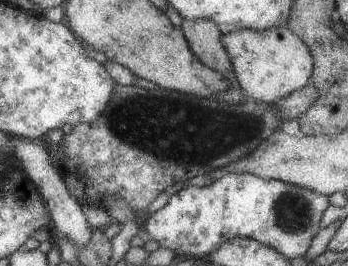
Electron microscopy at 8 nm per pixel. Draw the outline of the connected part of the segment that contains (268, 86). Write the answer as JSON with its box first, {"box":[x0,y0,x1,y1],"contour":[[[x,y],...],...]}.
{"box":[221,27,315,105],"contour":[[[273,27],[266,30],[249,28],[235,30],[222,36],[221,43],[234,65],[237,81],[250,99],[271,105],[279,98],[304,89],[312,79],[315,60],[304,44],[287,27]]]}

